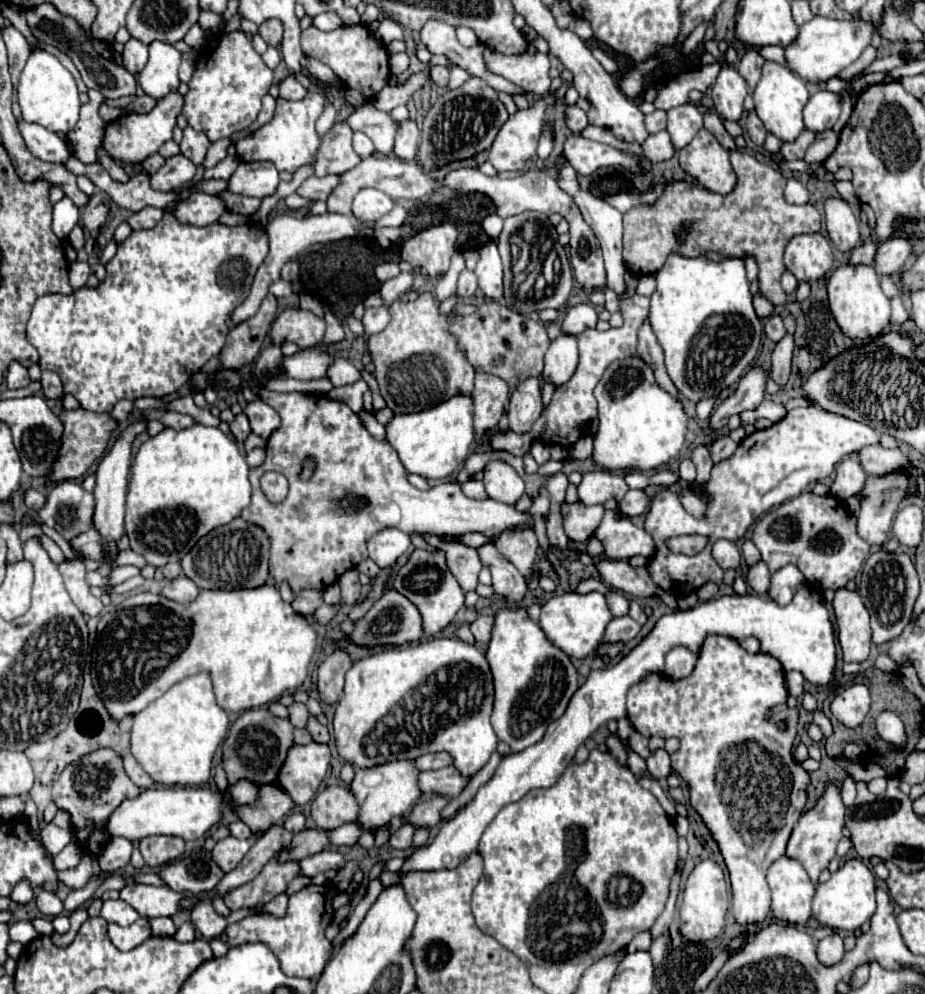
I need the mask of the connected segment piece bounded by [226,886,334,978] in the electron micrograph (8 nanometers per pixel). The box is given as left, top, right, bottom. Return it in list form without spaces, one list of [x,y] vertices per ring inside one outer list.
[[[308,886],[290,896],[288,912],[284,918],[276,918],[270,914],[254,914],[246,916],[236,924],[230,924],[226,928],[226,944],[234,948],[246,942],[266,942],[266,946],[270,946],[270,950],[276,954],[284,974],[298,978],[318,978],[332,954],[330,942],[324,936],[324,930],[330,924],[332,916],[332,898],[326,896],[324,888]]]

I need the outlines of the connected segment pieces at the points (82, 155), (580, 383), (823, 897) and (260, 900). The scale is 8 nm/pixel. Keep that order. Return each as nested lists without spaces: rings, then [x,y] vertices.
[[[88,90],[88,96],[90,96],[90,102],[80,108],[80,120],[66,134],[66,140],[70,144],[72,154],[80,162],[94,164],[96,162],[96,148],[102,144],[104,126],[106,126],[106,122],[98,116],[98,108],[106,98],[98,90]]]
[[[626,272],[628,294],[626,296],[620,296],[620,310],[622,310],[622,316],[624,316],[624,326],[610,328],[606,332],[598,332],[596,328],[584,330],[578,336],[580,364],[578,364],[574,376],[564,386],[560,386],[560,388],[554,390],[554,396],[552,396],[550,406],[542,412],[542,416],[536,420],[536,424],[532,426],[532,430],[528,434],[516,434],[516,432],[494,434],[490,438],[490,444],[492,444],[494,450],[506,450],[506,452],[510,452],[514,456],[524,456],[534,440],[542,440],[542,442],[550,442],[550,444],[562,444],[562,446],[570,448],[580,438],[586,422],[592,420],[592,416],[596,416],[596,398],[594,398],[592,390],[598,384],[598,380],[602,378],[604,370],[612,362],[624,360],[628,356],[632,358],[636,354],[638,330],[640,330],[642,322],[648,318],[648,308],[650,308],[650,298],[638,296],[636,294],[636,284],[638,284],[638,278],[634,278],[630,272]]]
[[[848,860],[838,872],[832,874],[832,878],[824,884],[816,886],[814,902],[812,902],[812,918],[816,918],[822,926],[834,928],[834,930],[846,930],[854,932],[860,928],[866,920],[872,918],[876,912],[876,898],[874,898],[874,874],[862,860]]]
[[[274,854],[274,858],[262,868],[262,872],[254,880],[228,892],[224,896],[224,902],[230,910],[266,904],[272,898],[276,898],[278,894],[286,892],[288,884],[298,876],[302,876],[298,860],[278,862],[278,854]]]

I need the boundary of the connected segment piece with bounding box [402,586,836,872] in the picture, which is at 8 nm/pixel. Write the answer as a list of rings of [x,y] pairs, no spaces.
[[[800,588],[794,600],[788,606],[778,606],[768,596],[760,594],[744,594],[744,596],[722,596],[708,602],[700,602],[688,610],[676,610],[672,614],[664,614],[650,634],[630,650],[618,664],[606,666],[602,670],[592,670],[586,682],[574,692],[566,712],[558,722],[552,722],[542,738],[542,742],[510,754],[502,758],[496,768],[496,774],[490,782],[486,782],[474,800],[460,808],[456,816],[446,820],[436,834],[434,842],[414,850],[412,856],[406,858],[402,872],[424,872],[424,870],[444,870],[444,868],[458,868],[472,852],[476,852],[478,842],[486,826],[494,820],[502,806],[520,800],[534,788],[548,788],[552,786],[566,766],[572,762],[576,750],[588,736],[596,732],[598,726],[606,724],[608,720],[620,720],[626,716],[626,694],[634,682],[646,678],[646,674],[664,672],[664,656],[676,648],[684,646],[690,652],[698,654],[702,642],[710,634],[720,634],[742,642],[748,636],[756,636],[760,640],[760,650],[764,654],[774,656],[786,672],[798,670],[804,678],[812,684],[826,686],[834,678],[834,658],[836,658],[836,642],[834,642],[834,628],[830,622],[830,614],[822,602],[822,596],[810,588]]]

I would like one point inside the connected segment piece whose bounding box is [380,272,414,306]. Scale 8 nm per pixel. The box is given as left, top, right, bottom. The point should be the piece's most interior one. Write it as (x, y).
(391, 290)

